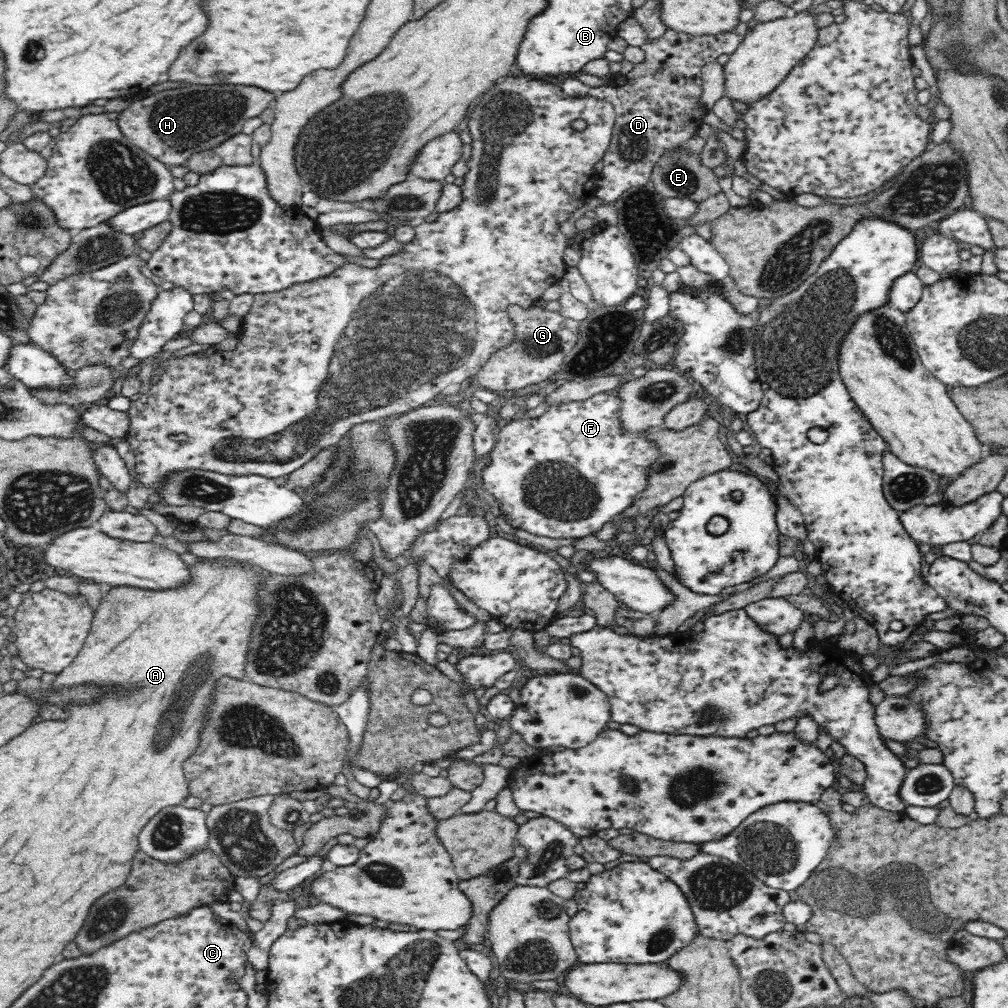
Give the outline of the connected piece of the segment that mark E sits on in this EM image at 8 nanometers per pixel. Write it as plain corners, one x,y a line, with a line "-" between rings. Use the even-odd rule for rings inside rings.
683,144
668,148
660,156
660,160
652,168
650,178
656,192
665,198
686,198
701,203
721,191
720,178
714,174
714,170
700,162
700,155
688,154

